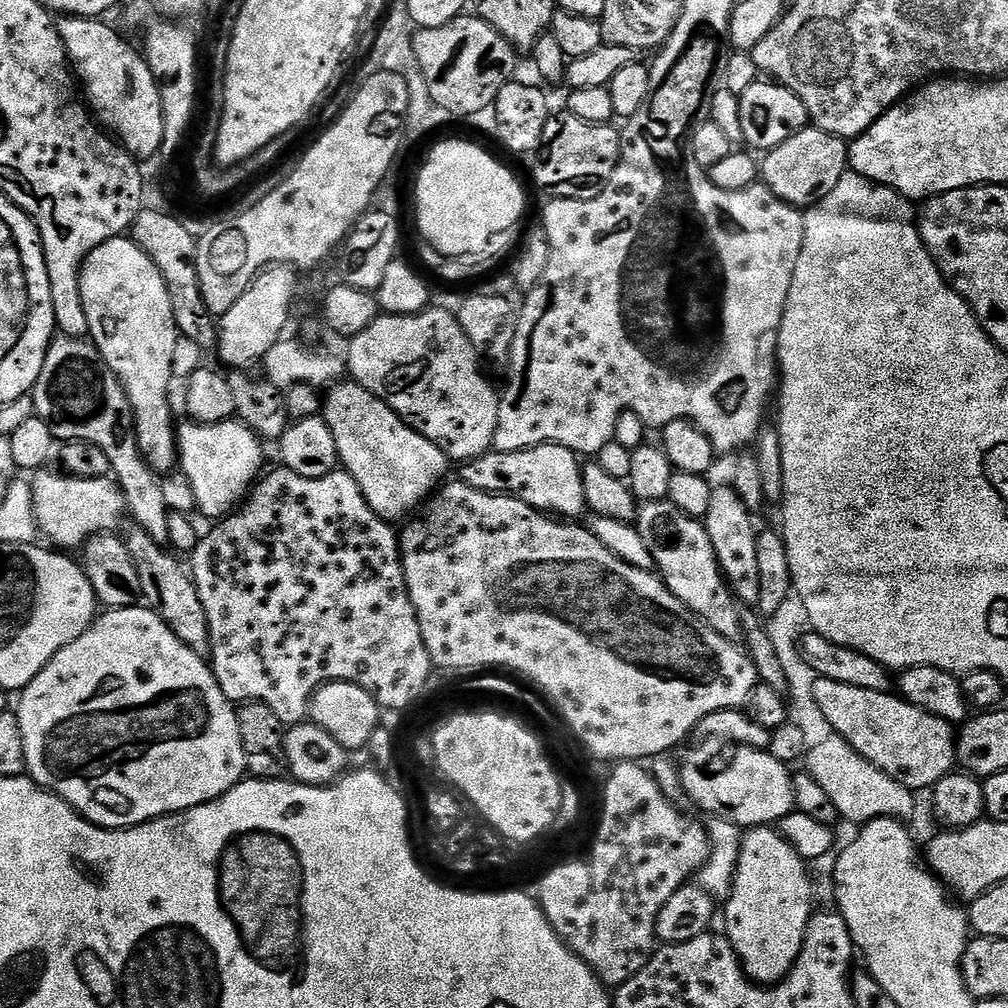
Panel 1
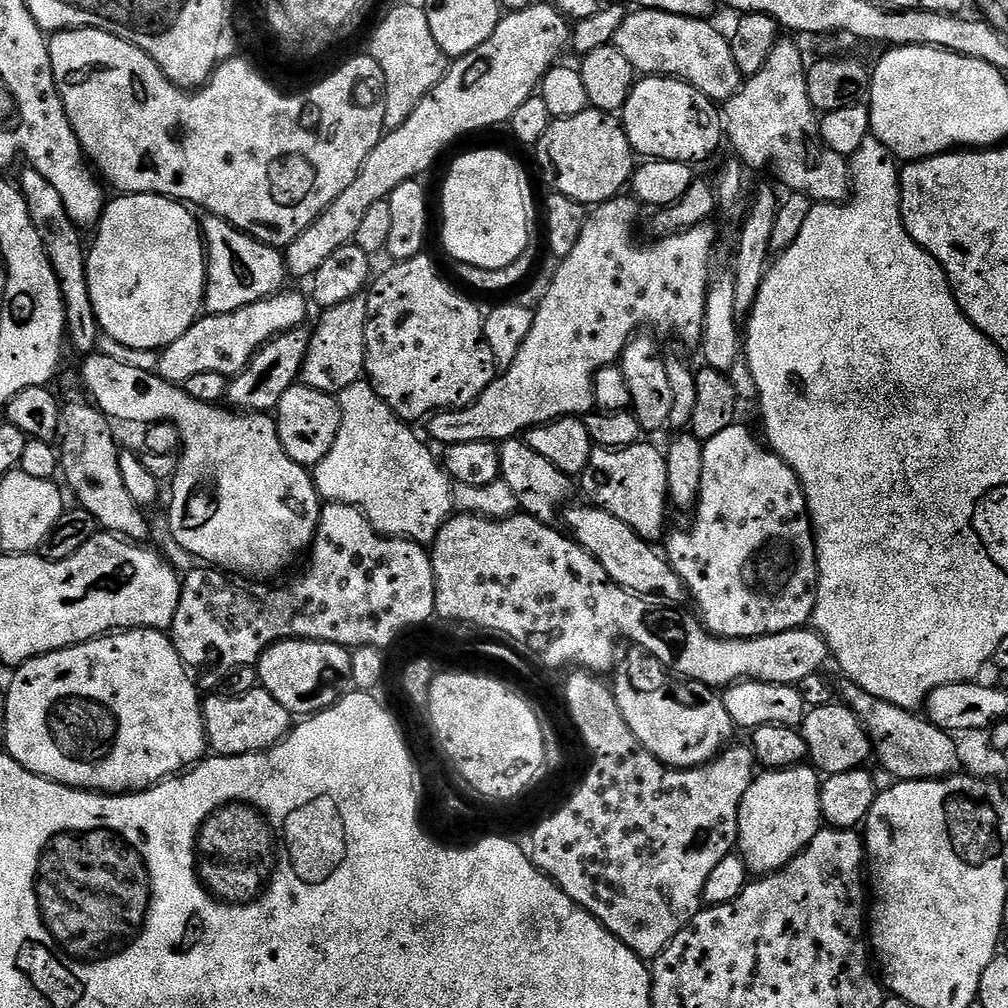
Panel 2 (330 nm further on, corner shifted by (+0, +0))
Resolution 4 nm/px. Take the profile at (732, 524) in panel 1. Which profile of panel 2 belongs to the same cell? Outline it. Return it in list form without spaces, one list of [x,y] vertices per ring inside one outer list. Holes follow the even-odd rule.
[[[737,422],[726,426],[726,430],[722,430],[722,434],[714,434],[714,438],[704,441],[702,488],[694,515],[691,517],[691,519],[693,518],[692,529],[689,532],[676,532],[673,536],[671,533],[666,540],[668,564],[676,571],[678,578],[682,578],[691,603],[696,603],[697,610],[695,609],[695,611],[698,613],[699,619],[713,636],[723,636],[725,640],[753,640],[756,636],[769,636],[805,627],[811,621],[818,590],[816,535],[812,533],[812,519],[808,516],[808,499],[804,496],[798,474],[794,474],[791,466],[777,452],[773,452],[771,448],[765,446],[757,433],[756,437],[750,429],[743,428],[742,424]]]

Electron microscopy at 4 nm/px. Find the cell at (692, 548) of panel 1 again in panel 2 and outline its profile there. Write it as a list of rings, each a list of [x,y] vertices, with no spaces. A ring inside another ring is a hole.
[[[647,442],[631,444],[625,448],[593,447],[590,462],[586,466],[586,470],[578,477],[578,488],[579,491],[581,488],[589,496],[585,497],[595,507],[606,510],[606,514],[614,514],[614,518],[626,522],[626,526],[634,529],[644,540],[657,542],[656,540],[663,541],[665,539],[664,527],[668,524],[670,505],[666,486],[666,458],[659,447],[656,449],[654,445],[647,444]]]

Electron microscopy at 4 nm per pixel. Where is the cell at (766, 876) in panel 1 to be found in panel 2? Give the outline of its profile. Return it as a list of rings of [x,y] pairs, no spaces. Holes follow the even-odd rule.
[[[797,766],[794,768],[777,768],[764,770],[753,779],[750,790],[740,803],[740,817],[738,818],[738,854],[746,862],[749,873],[767,874],[779,872],[781,868],[803,852],[805,846],[822,830],[820,814],[820,785],[821,777],[811,766]]]

